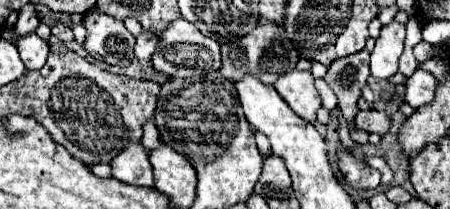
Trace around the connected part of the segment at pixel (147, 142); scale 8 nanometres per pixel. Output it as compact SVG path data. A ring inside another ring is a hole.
M151 119L143 123L143 139L141 139L141 143L143 143L147 149L155 149L155 147L159 147L159 143L161 143L159 131L157 131L157 127L155 127L155 123L153 123Z

